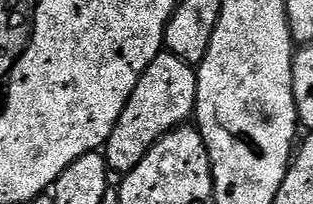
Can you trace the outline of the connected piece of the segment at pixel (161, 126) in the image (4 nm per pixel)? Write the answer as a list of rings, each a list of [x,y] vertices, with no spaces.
[[[163,49],[152,65],[144,69],[136,89],[132,89],[132,97],[128,97],[128,105],[124,105],[124,113],[120,113],[120,121],[116,121],[116,129],[112,129],[112,137],[108,137],[104,154],[111,172],[125,173],[136,169],[136,165],[144,161],[147,153],[169,131],[183,126],[193,116],[197,96],[197,70],[171,51]]]

